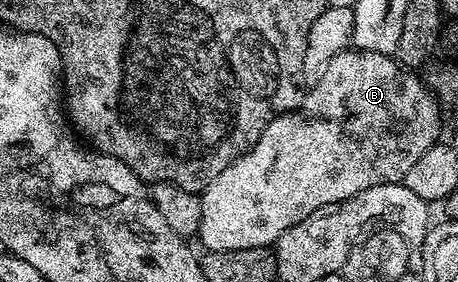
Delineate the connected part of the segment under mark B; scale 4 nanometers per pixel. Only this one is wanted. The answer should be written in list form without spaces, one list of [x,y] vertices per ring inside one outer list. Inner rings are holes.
[[[357,48],[341,50],[339,54],[332,56],[320,80],[309,87],[301,106],[293,110],[291,114],[281,114],[280,117],[272,119],[268,128],[264,128],[258,143],[247,154],[240,156],[232,164],[228,164],[228,168],[224,168],[224,172],[220,172],[220,176],[216,176],[216,180],[212,180],[212,184],[208,184],[206,189],[201,191],[202,211],[200,212],[200,228],[196,235],[197,241],[202,241],[207,251],[255,250],[261,246],[270,248],[277,243],[278,237],[284,231],[300,224],[300,220],[308,220],[308,216],[312,216],[318,210],[348,200],[364,192],[364,188],[376,188],[380,184],[389,182],[402,182],[408,168],[412,168],[412,164],[416,164],[416,160],[420,160],[420,156],[424,156],[424,152],[428,152],[428,148],[432,148],[439,141],[438,133],[442,130],[442,114],[438,109],[440,109],[438,99],[426,87],[421,77],[413,69],[399,64],[391,55],[377,54]]]

